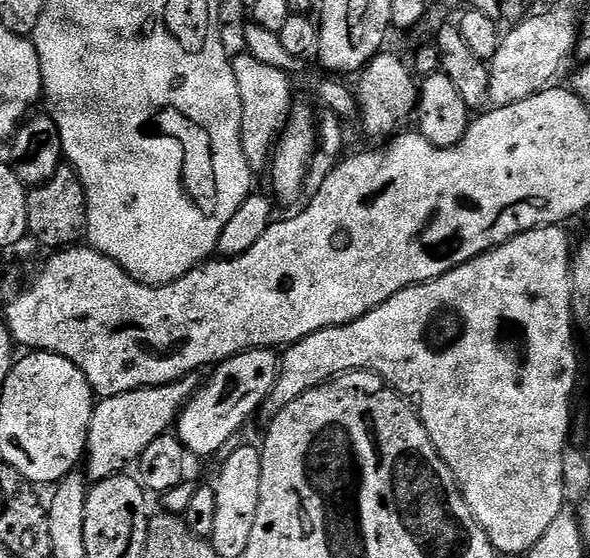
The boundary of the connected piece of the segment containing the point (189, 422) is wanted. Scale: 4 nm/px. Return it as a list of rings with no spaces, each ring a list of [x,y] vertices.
[[[253,348],[249,352],[238,352],[214,365],[210,373],[212,376],[196,387],[194,396],[187,401],[177,421],[179,441],[192,457],[211,456],[219,451],[222,453],[232,443],[230,440],[242,430],[243,423],[258,408],[262,409],[266,405],[279,377],[279,362],[280,357],[272,349]]]

